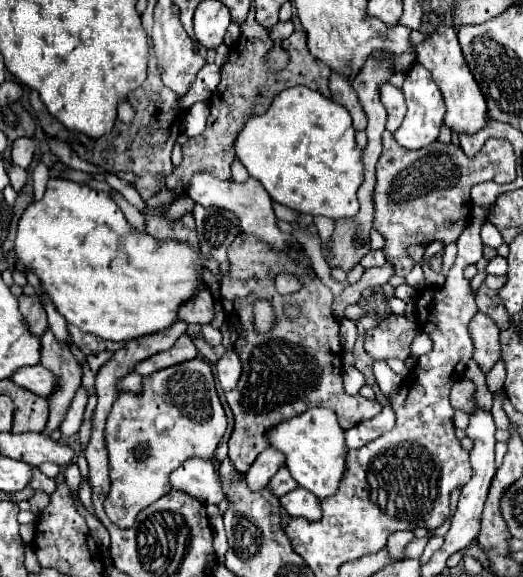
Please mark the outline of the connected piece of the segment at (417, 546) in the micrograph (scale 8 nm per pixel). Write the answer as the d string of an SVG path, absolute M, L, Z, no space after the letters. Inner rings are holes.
M431 535L428 537L423 537L423 539L413 539L407 547L405 547L405 557L411 557L411 559L419 559L419 555L423 553L423 549L425 549L425 543L427 543L427 539L430 539Z

